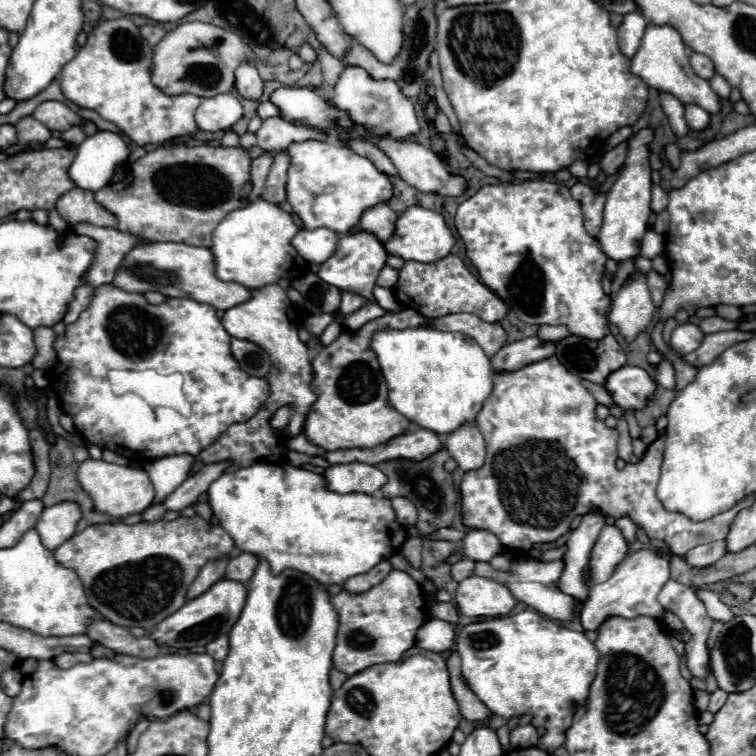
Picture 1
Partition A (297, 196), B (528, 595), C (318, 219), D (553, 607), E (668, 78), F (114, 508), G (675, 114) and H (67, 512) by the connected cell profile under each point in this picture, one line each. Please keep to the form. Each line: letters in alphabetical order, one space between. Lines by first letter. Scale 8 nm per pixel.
A C
B D
E
F
G
H

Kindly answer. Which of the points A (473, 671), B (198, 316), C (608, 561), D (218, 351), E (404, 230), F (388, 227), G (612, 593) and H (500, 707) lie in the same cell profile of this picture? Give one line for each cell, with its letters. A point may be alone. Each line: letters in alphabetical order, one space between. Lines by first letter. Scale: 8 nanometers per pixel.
A H
B D
C
E
F
G

